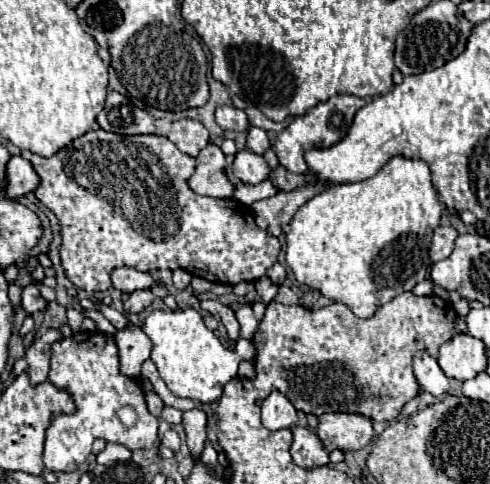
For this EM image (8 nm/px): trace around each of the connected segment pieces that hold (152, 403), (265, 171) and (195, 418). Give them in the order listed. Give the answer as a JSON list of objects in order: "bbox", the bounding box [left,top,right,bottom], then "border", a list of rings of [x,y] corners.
[{"bbox":[146,393,164,417],"border":[[[146,393],[146,403],[148,403],[148,411],[150,411],[154,417],[160,417],[160,411],[162,411],[162,407],[164,407],[160,395],[156,395],[156,393]]]},{"bbox":[234,149,270,185],"border":[[[244,149],[236,153],[234,175],[246,185],[256,185],[256,183],[262,183],[270,175],[270,167],[262,155],[256,155]]]},{"bbox":[184,409,206,457],"border":[[[202,409],[184,411],[184,427],[186,427],[186,443],[192,457],[200,457],[206,445],[206,413]]]}]

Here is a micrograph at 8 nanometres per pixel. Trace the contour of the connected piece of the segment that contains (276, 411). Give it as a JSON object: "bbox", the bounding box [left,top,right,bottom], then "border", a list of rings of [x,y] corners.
{"bbox":[262,391,296,429],"border":[[[272,391],[262,403],[262,423],[264,427],[276,429],[292,429],[296,425],[296,409],[294,405],[280,393]]]}

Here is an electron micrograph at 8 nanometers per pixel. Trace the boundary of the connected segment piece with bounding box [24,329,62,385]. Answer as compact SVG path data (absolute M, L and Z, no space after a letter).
M48 329L40 339L36 339L30 349L26 351L24 359L28 361L28 377L30 385L40 385L46 381L50 371L50 343L62 339L62 333L58 329Z

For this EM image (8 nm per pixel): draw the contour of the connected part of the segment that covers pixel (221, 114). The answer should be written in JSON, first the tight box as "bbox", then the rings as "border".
{"bbox":[216,105,250,131],"border":[[[222,105],[216,109],[216,123],[222,127],[222,131],[248,131],[250,127],[248,115],[232,105]]]}

